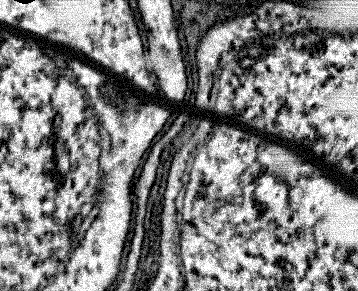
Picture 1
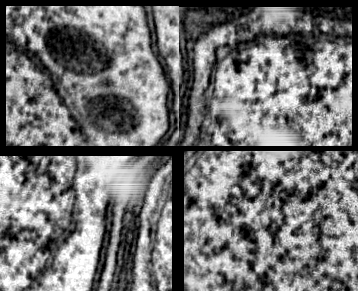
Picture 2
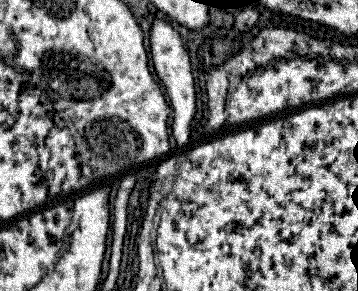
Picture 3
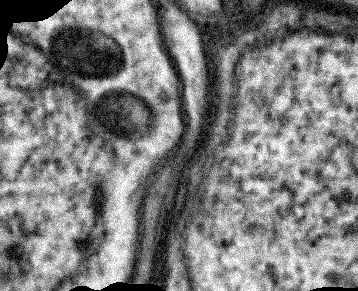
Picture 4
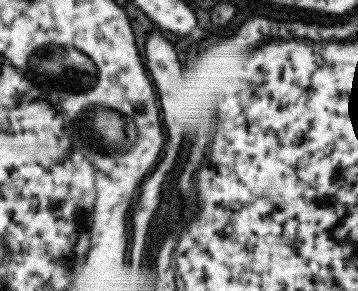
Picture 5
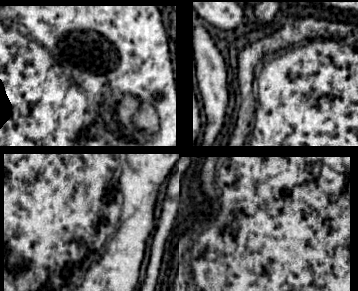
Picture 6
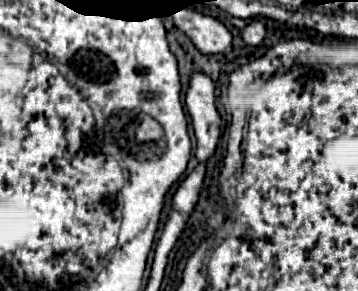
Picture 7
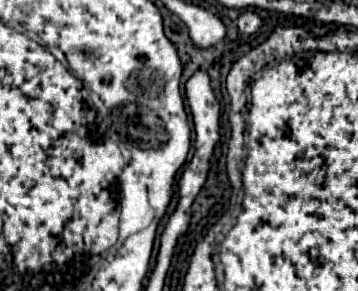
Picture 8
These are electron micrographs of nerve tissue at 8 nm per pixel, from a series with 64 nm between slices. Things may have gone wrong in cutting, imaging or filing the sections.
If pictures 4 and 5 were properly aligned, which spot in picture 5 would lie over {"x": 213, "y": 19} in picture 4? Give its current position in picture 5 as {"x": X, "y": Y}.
{"x": 185, "y": 28}

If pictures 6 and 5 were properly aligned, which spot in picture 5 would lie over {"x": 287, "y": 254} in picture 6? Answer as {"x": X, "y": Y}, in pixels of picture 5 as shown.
{"x": 281, "y": 251}

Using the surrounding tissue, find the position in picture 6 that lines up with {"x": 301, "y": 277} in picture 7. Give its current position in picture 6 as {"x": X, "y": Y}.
{"x": 292, "y": 268}

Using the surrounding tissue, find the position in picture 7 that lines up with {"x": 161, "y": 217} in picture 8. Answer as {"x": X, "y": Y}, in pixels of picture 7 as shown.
{"x": 161, "y": 231}

